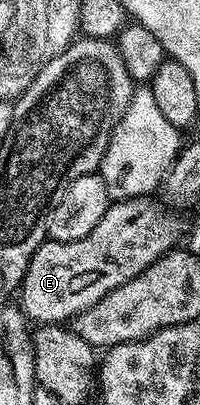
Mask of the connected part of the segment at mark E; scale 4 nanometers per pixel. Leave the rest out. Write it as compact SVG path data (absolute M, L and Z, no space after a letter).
M133 199L109 204L106 215L98 219L98 227L94 227L94 231L90 231L86 239L74 239L70 243L41 240L40 246L28 260L26 275L21 279L18 290L18 305L27 320L32 323L36 321L37 326L71 322L82 311L94 307L98 299L146 271L150 263L154 263L162 254L173 248L174 241L168 238L168 217L159 213L150 202L148 199Z

